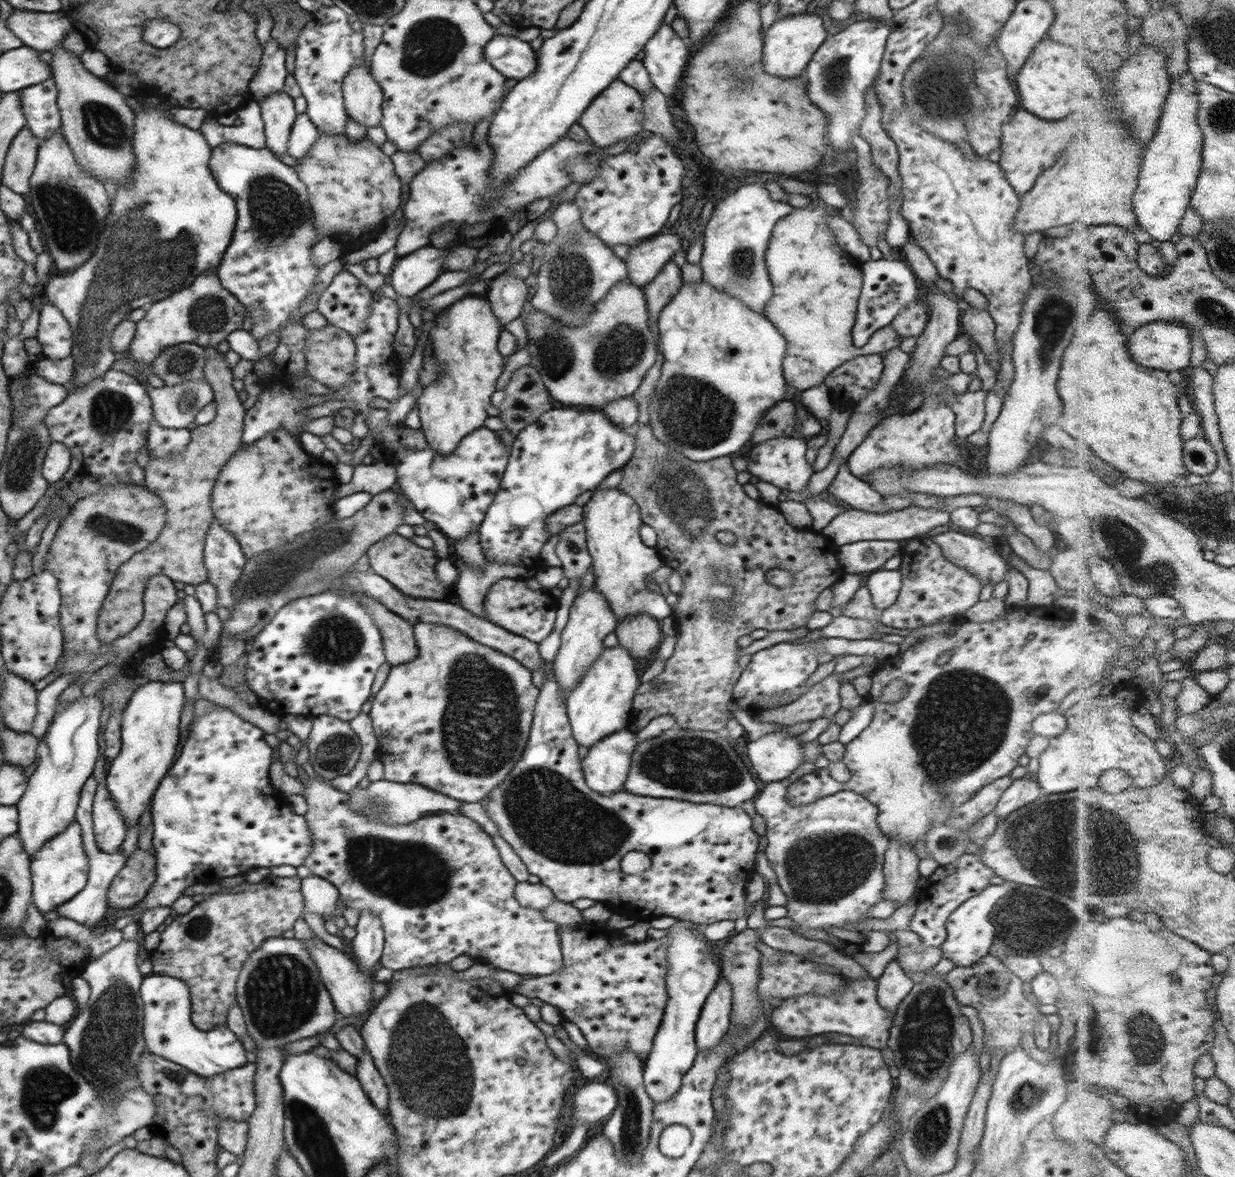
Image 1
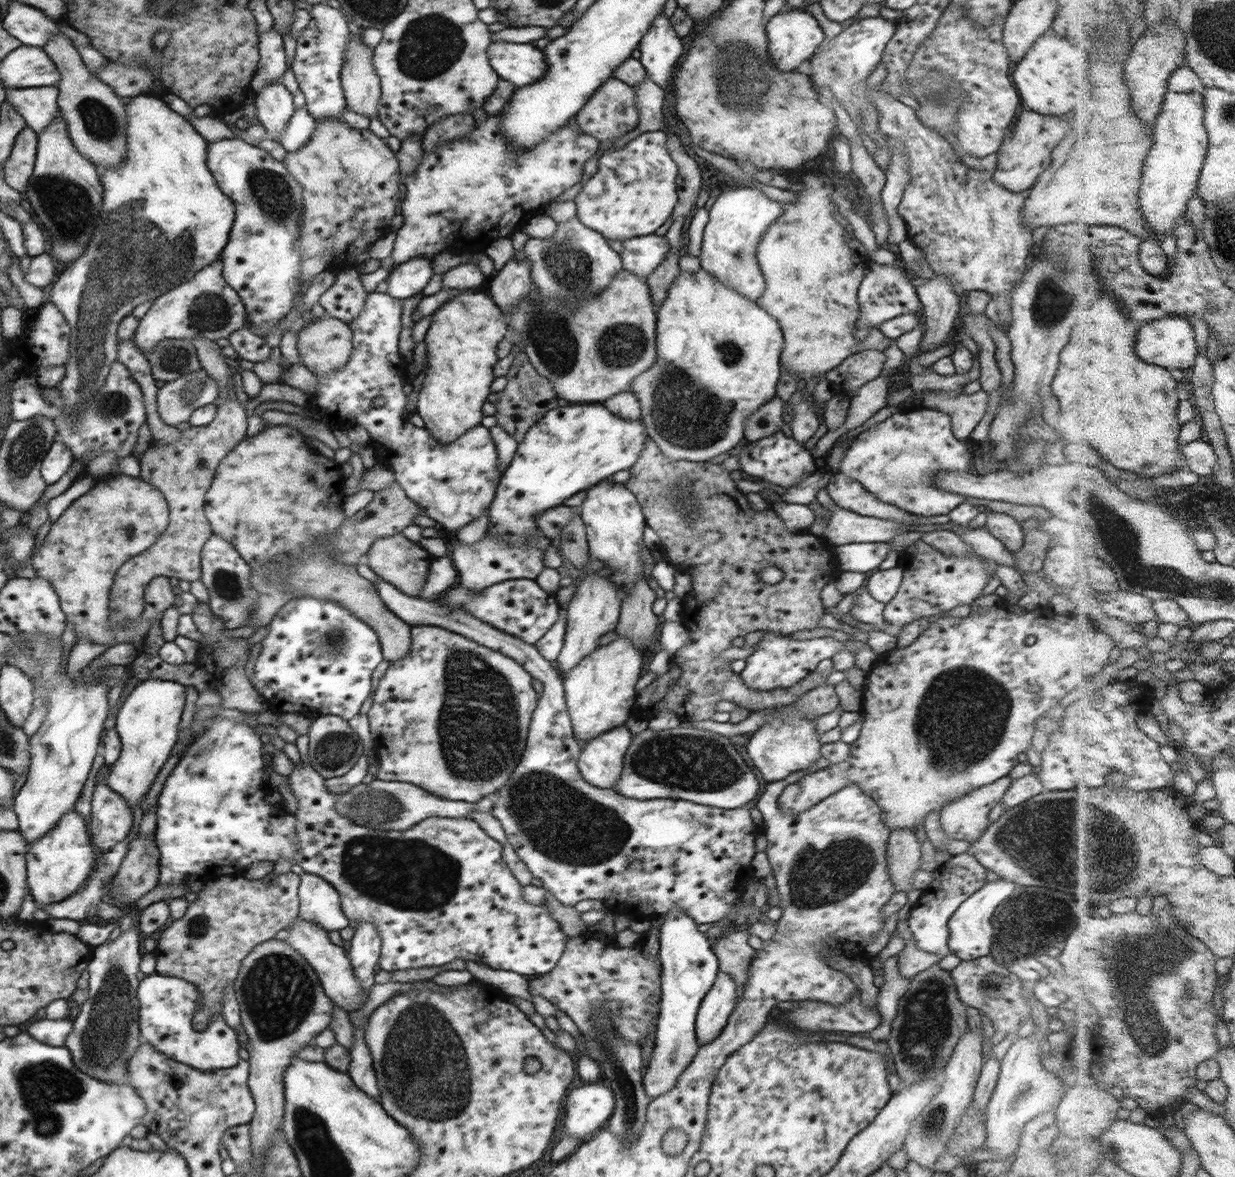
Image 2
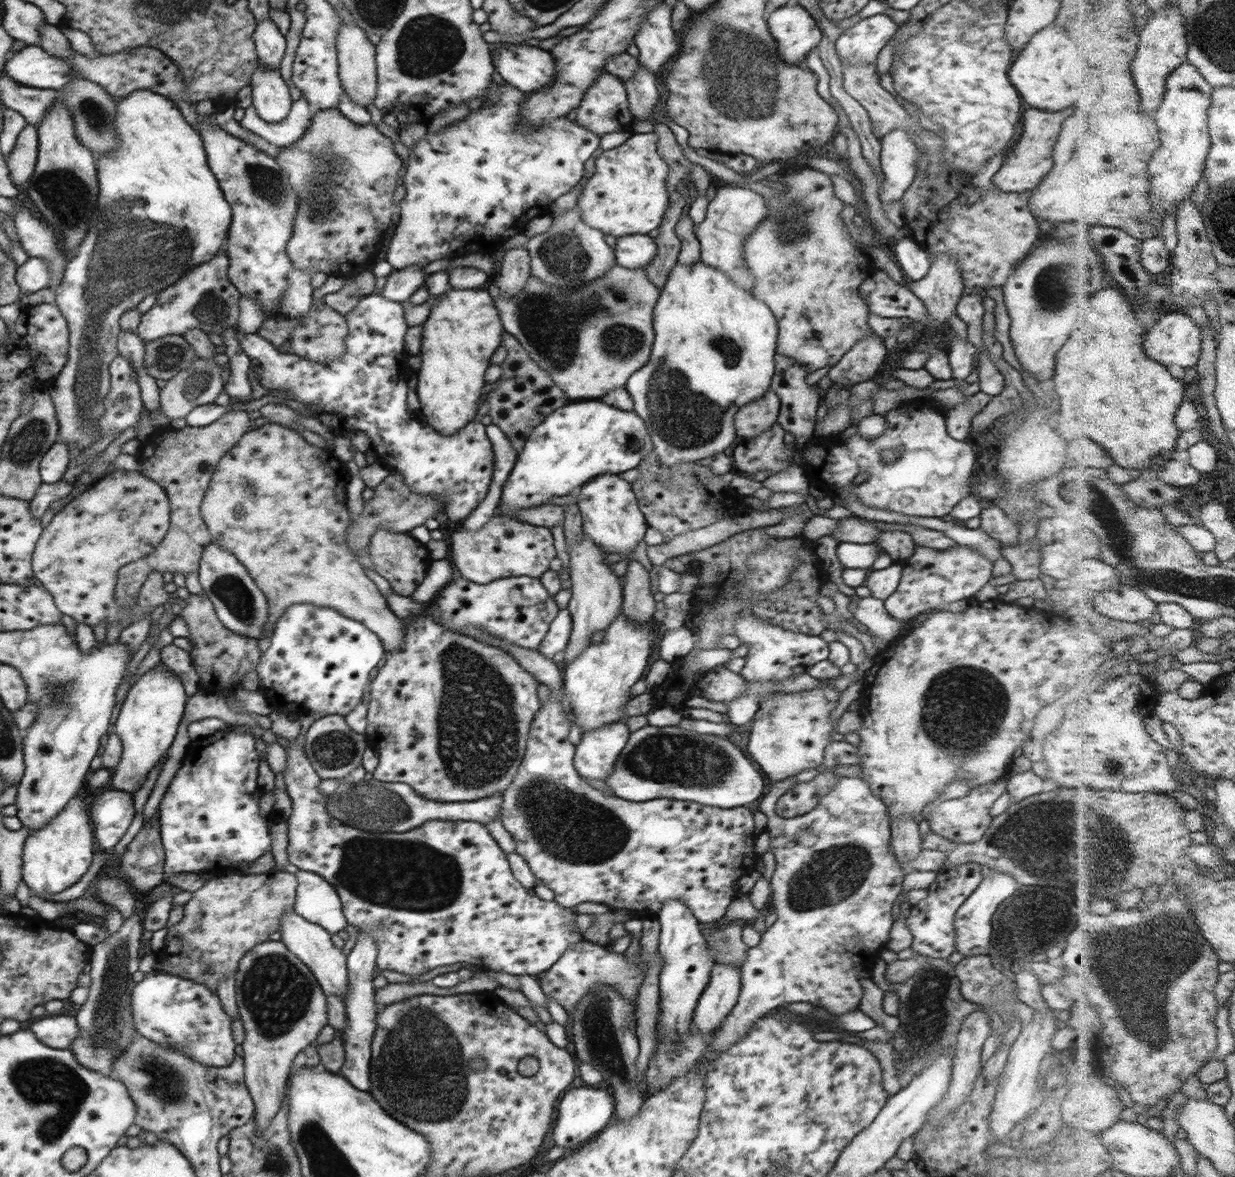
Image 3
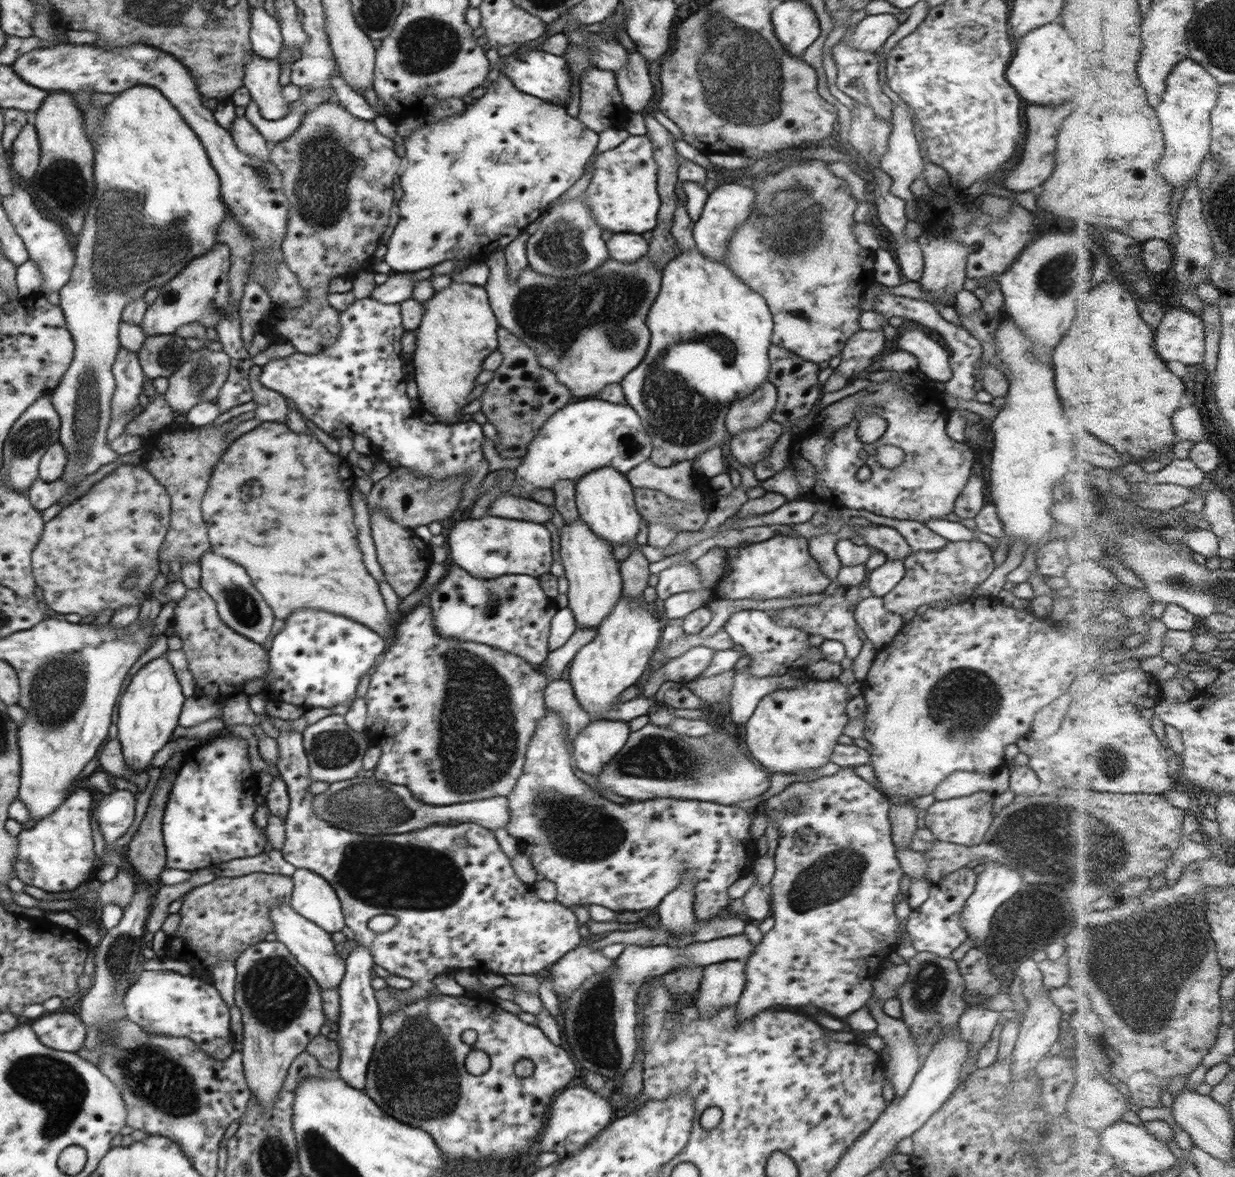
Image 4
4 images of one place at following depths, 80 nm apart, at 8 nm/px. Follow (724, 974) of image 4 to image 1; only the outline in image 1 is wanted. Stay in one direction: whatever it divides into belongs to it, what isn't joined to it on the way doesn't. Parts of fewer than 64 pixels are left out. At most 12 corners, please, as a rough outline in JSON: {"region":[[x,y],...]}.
{"region":[[721,976],[695,1026],[698,1052],[730,1031],[732,987]]}

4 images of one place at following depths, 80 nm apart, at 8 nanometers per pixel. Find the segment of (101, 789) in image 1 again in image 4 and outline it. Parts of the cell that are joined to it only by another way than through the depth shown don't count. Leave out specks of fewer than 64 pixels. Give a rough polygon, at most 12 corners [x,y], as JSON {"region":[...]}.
{"region":[[128,785],[96,800],[93,814],[106,847],[136,819],[136,791]]}

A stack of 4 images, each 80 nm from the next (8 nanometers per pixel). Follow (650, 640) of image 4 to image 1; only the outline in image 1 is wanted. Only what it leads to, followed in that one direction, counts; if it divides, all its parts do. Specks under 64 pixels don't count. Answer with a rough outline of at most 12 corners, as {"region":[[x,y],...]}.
{"region":[[605,648],[565,700],[572,735],[595,745],[627,729],[637,660]]}

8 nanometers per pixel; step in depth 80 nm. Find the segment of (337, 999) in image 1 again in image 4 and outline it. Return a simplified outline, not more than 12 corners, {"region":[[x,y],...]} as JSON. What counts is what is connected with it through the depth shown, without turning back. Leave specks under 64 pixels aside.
{"region":[[290,904],[272,909],[277,940],[322,990],[336,989],[345,960],[331,933]]}

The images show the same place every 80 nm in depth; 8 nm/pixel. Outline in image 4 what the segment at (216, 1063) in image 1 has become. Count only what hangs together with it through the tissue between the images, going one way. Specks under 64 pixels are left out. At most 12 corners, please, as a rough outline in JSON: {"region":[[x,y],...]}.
{"region":[[142,971],[126,1018],[193,1040],[212,1060],[234,1052],[214,984]]}

